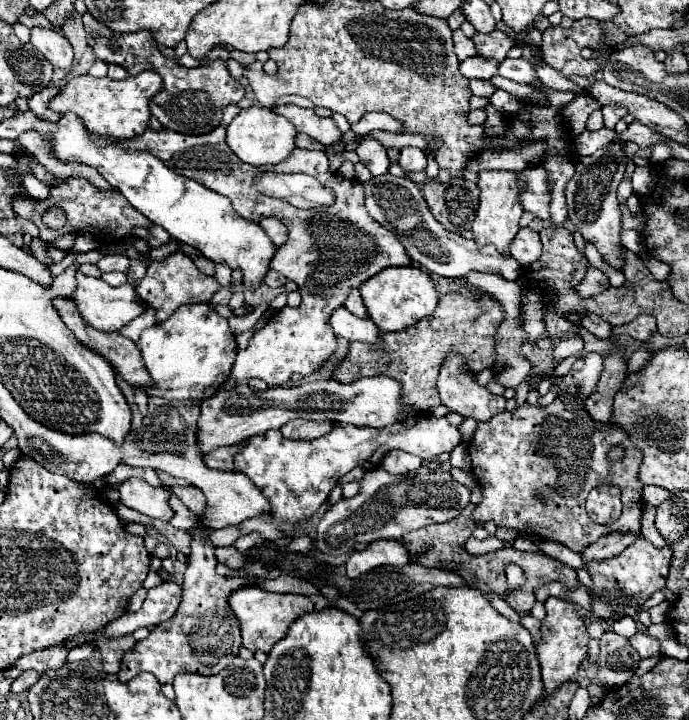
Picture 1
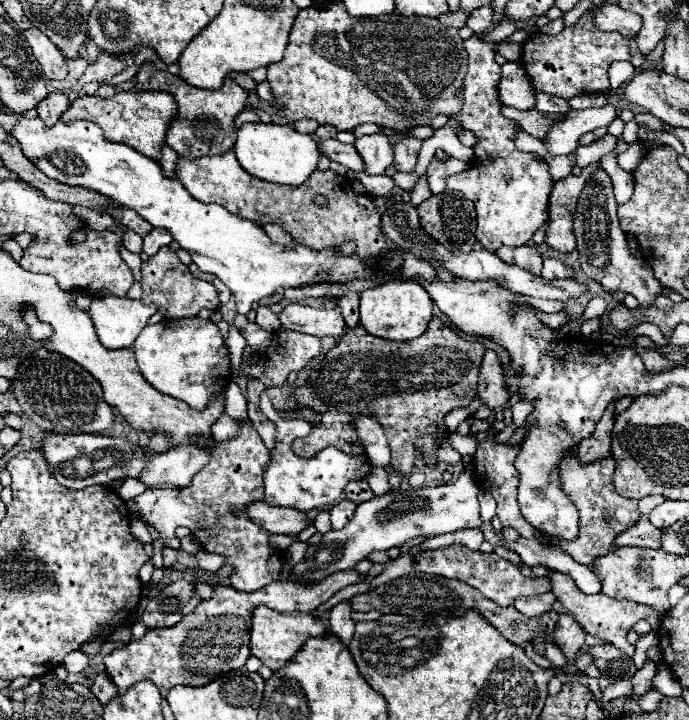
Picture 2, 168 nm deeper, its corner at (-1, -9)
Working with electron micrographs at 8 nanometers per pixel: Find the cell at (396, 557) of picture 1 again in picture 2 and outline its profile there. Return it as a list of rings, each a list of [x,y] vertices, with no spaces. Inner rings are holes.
[[[343,601],[335,605],[329,613],[329,633],[335,635],[341,643],[349,645],[355,633],[355,621],[351,619],[351,607],[349,601]]]

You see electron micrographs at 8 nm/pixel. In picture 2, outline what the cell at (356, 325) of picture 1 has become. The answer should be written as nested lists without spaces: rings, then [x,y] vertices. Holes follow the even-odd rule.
[[[291,303],[283,307],[279,313],[279,321],[285,329],[309,333],[315,337],[335,337],[343,339],[345,323],[339,315],[339,309],[313,309],[299,303]]]

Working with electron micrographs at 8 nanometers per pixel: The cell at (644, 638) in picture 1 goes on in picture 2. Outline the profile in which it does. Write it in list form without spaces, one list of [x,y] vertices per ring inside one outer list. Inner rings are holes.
[[[647,661],[645,667],[641,671],[637,671],[633,675],[633,679],[631,679],[631,687],[633,687],[631,697],[643,697],[651,689],[653,675],[655,675],[655,663],[653,661]]]

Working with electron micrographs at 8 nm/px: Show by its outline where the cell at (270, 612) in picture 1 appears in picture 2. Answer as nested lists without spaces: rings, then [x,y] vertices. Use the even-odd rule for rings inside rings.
[[[257,607],[253,613],[253,627],[251,627],[251,653],[263,661],[271,671],[283,667],[295,653],[305,645],[309,637],[323,637],[325,625],[321,619],[313,617],[311,613],[279,613],[269,607]]]

